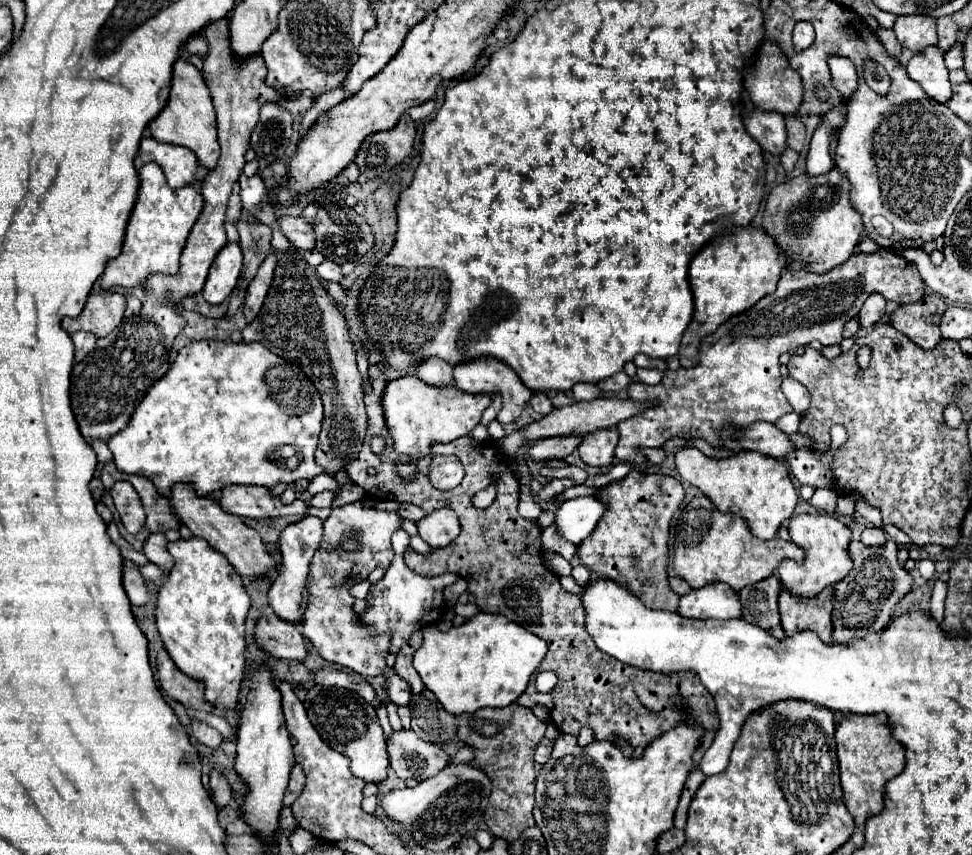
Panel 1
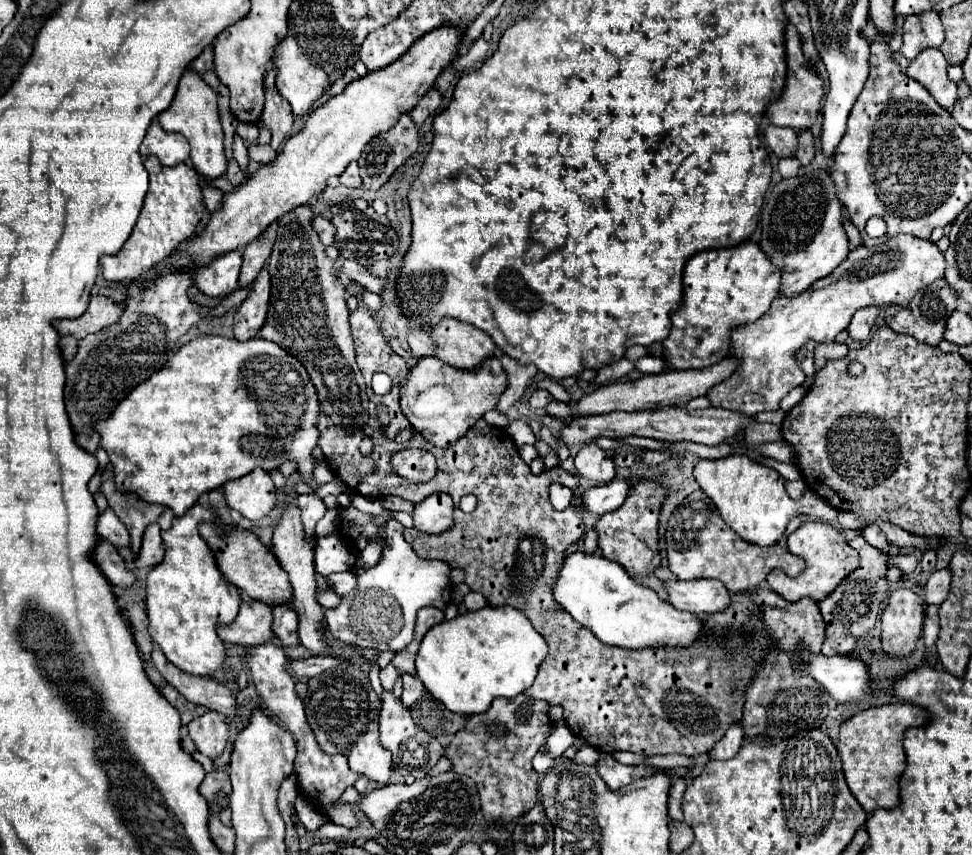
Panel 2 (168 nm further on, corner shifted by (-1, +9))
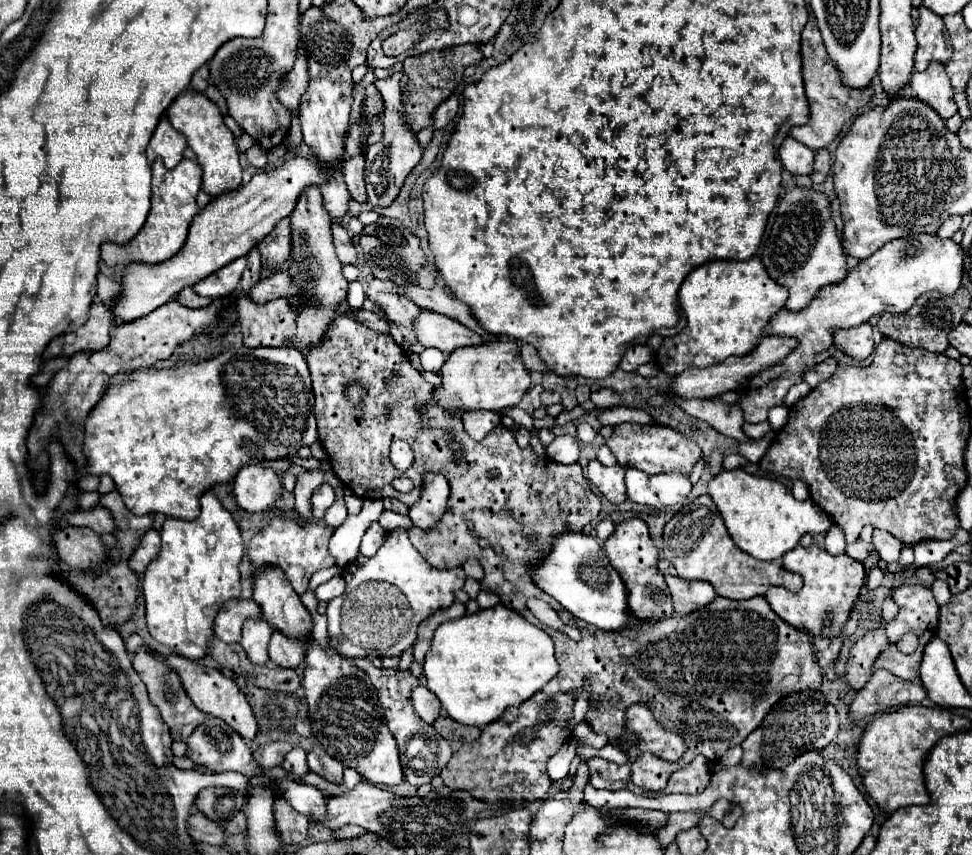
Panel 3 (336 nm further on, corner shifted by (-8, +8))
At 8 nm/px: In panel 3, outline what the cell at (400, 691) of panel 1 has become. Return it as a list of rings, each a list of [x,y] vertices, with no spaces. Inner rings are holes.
[[[417,686],[411,694],[413,698],[413,706],[415,706],[415,712],[427,722],[427,724],[433,724],[433,720],[437,718],[439,710],[441,710],[441,702],[437,700],[437,696],[425,688],[425,686]]]

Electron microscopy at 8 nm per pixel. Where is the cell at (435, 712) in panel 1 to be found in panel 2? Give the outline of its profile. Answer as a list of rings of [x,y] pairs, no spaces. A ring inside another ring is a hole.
[[[426,693],[412,707],[412,717],[432,737],[454,735],[454,733],[458,733],[466,725],[466,717],[454,715],[442,703],[438,703],[430,693]]]

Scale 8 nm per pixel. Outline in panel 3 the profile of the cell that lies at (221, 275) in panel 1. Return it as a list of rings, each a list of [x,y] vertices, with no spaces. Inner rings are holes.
[[[237,258],[231,264],[227,264],[221,270],[217,270],[215,274],[207,276],[205,280],[201,280],[199,284],[195,284],[193,288],[201,296],[207,296],[207,298],[213,298],[213,300],[227,298],[239,286],[241,274],[243,274],[245,268],[247,268],[247,258]]]

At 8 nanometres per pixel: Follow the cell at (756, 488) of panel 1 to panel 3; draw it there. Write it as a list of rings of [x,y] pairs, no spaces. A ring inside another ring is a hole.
[[[743,468],[723,470],[709,482],[709,496],[717,504],[733,542],[759,560],[779,560],[799,544],[805,532],[827,532],[833,520],[815,508],[813,500],[795,500],[791,490],[769,478],[759,478]]]

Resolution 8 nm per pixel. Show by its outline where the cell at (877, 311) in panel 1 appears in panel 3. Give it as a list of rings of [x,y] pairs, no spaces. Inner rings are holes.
[[[869,322],[857,326],[857,328],[849,328],[849,330],[837,330],[835,332],[835,342],[837,348],[845,350],[845,354],[857,358],[857,360],[865,360],[871,352],[873,352],[873,326]]]

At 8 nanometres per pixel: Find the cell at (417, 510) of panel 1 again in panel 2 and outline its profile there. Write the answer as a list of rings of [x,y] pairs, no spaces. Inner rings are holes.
[[[384,497],[384,499],[380,499],[380,503],[388,511],[406,511],[406,513],[412,513],[412,509],[414,509],[414,505],[410,501],[404,501],[400,497]]]

